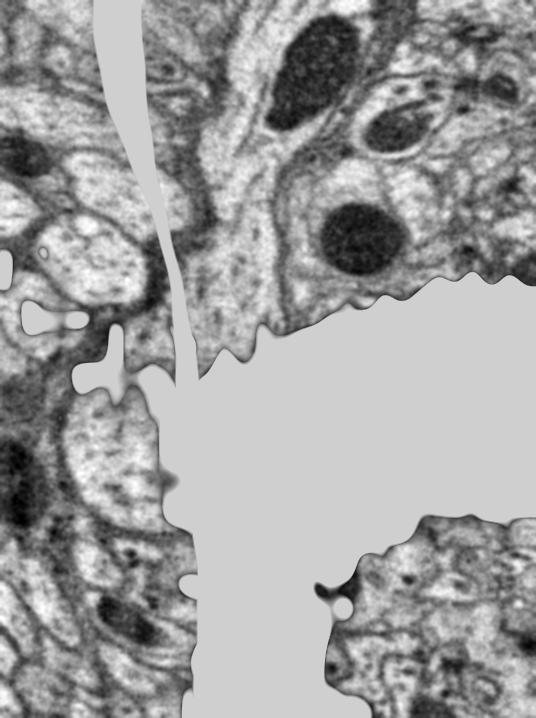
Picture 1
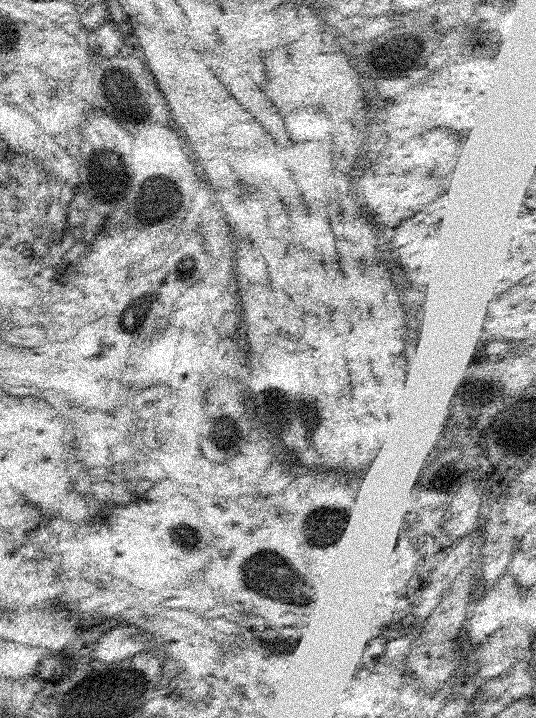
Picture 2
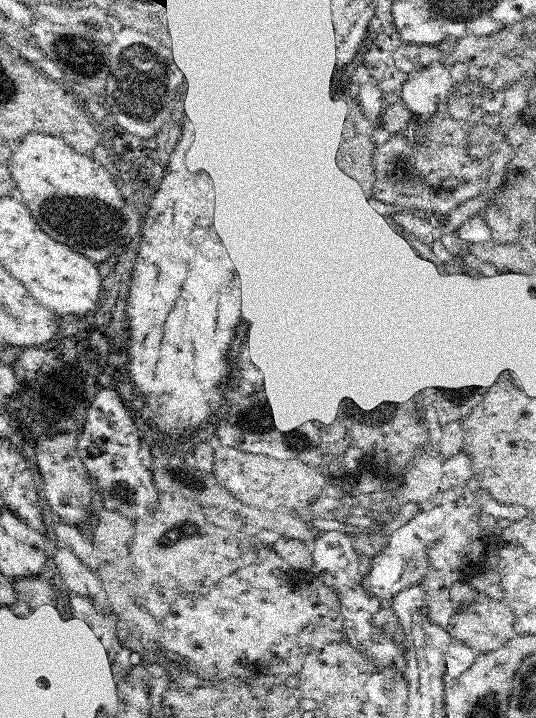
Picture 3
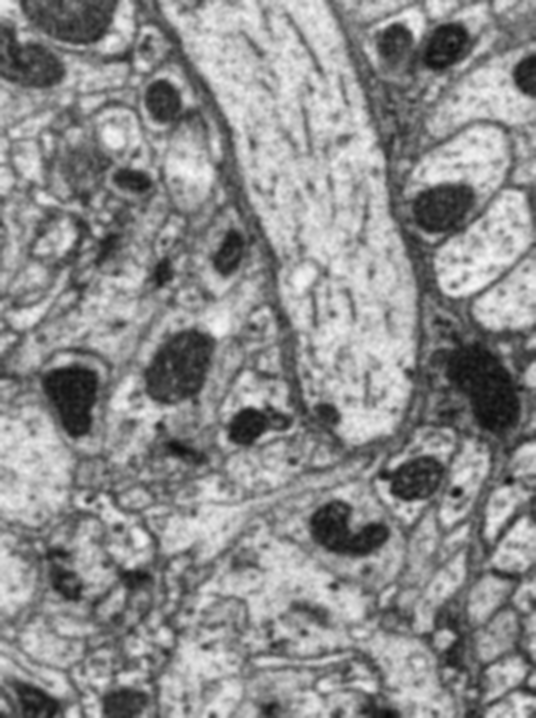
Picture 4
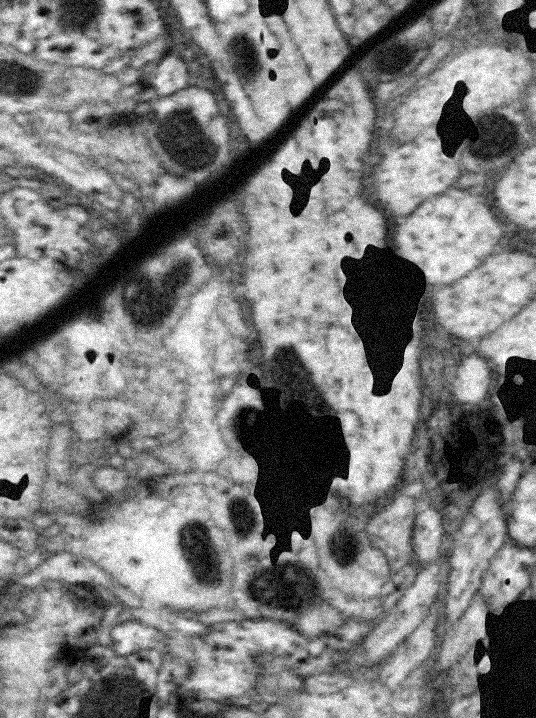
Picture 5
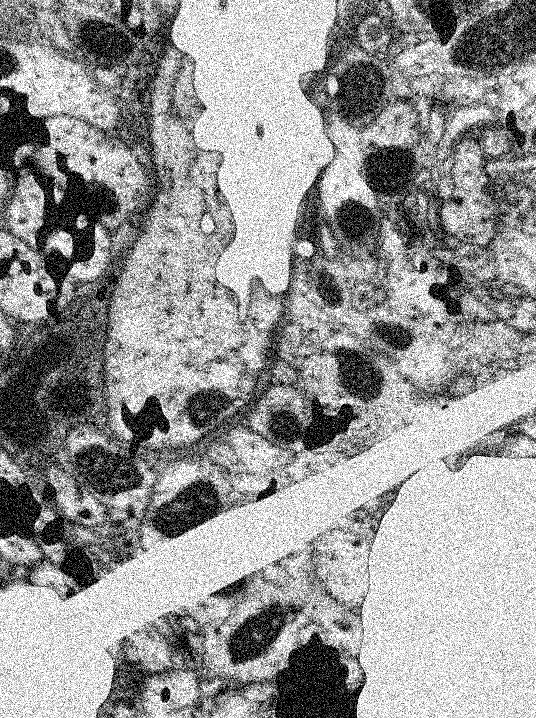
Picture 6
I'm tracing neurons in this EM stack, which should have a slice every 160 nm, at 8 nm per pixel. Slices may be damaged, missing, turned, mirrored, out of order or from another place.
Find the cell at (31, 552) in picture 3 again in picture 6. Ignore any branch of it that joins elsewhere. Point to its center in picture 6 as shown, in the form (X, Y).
(13, 544)

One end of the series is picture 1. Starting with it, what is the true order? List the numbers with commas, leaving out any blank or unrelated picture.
1, 5, 2, 6, 4, 3

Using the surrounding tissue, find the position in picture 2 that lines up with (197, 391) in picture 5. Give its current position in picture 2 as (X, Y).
(180, 412)

